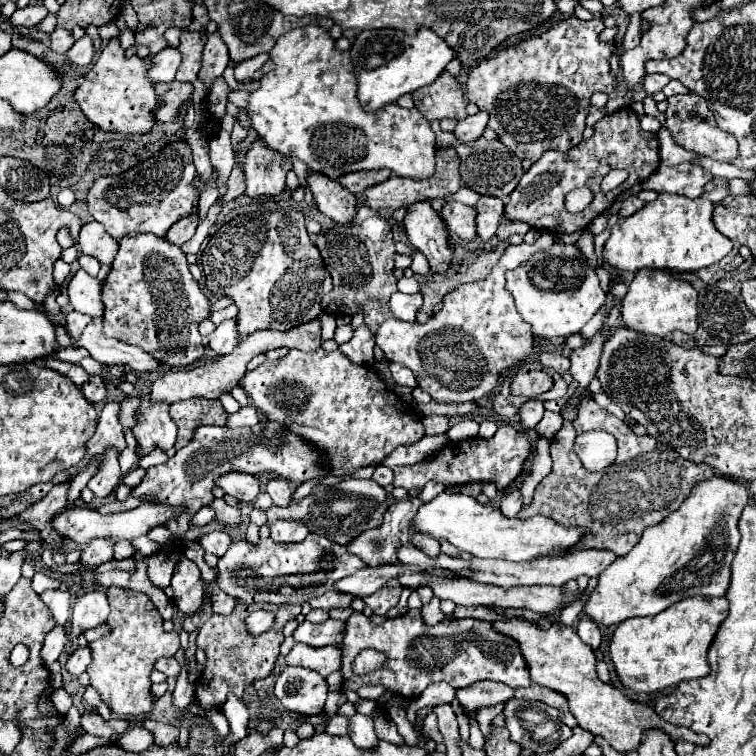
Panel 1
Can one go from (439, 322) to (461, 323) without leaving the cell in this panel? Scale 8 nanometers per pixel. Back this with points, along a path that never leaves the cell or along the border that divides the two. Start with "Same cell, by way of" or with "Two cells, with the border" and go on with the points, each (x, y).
Same cell, by way of (450, 321)

